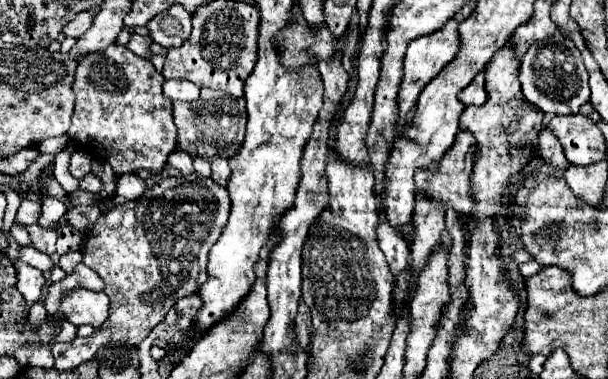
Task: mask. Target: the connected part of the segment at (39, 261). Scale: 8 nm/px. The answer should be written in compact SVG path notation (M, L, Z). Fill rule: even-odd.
M20 245L16 261L24 261L24 263L28 263L28 265L40 269L40 271L50 271L54 267L52 259L46 253L42 253L42 251L38 251L38 249L30 247L30 245Z

